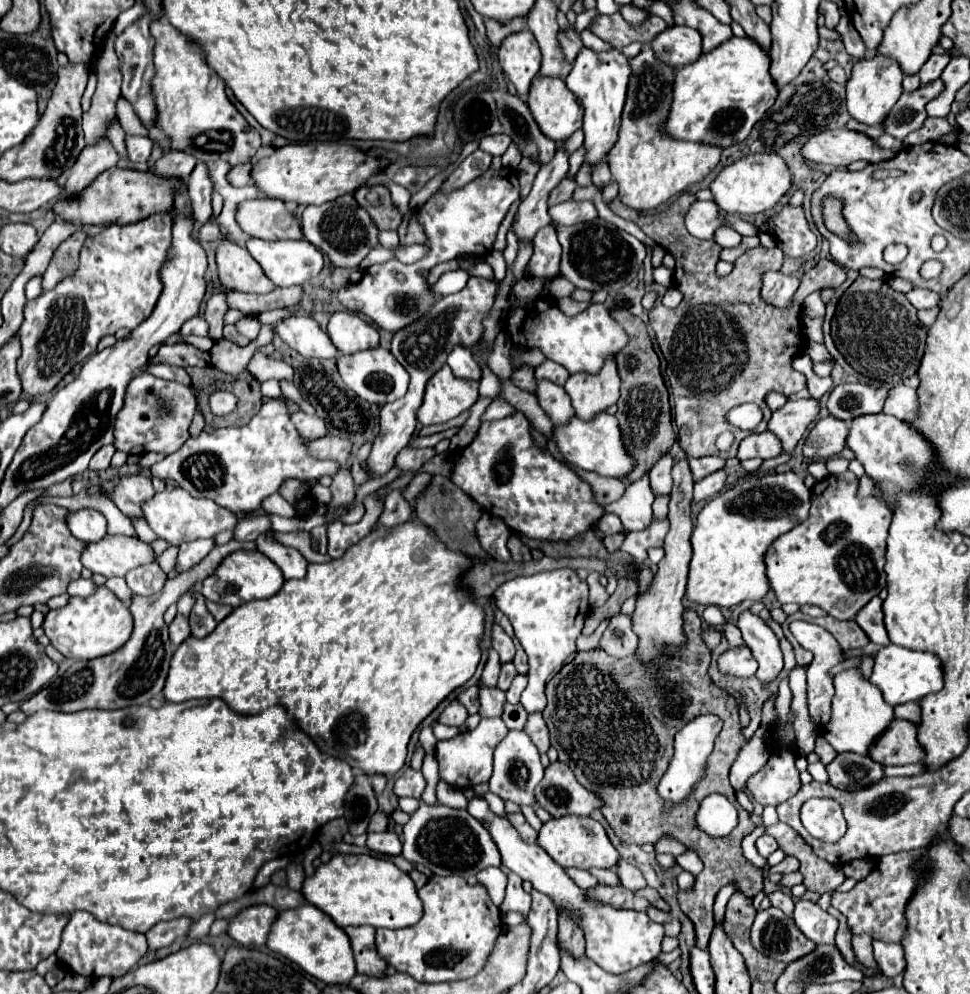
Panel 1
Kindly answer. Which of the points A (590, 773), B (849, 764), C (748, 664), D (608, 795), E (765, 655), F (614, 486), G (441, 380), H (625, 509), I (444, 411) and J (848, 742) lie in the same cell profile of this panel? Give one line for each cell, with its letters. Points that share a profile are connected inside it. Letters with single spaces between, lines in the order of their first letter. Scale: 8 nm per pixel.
A D
B
C
E
F
G I
H
J

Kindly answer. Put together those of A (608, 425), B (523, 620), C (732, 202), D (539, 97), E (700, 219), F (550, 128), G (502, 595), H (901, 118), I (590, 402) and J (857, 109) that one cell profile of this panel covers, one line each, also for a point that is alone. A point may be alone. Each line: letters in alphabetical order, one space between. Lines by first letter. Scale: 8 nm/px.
A
B G
C
D F
E
H
I
J

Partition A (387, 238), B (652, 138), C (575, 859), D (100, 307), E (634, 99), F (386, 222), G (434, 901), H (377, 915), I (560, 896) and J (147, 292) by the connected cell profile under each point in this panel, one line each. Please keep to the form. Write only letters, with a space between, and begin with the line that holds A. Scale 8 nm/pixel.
A
B E
C
D J
F
G
H
I

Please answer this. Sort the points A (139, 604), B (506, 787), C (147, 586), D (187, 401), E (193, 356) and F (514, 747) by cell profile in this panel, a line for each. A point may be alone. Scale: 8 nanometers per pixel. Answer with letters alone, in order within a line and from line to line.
A
B F
C
D
E

